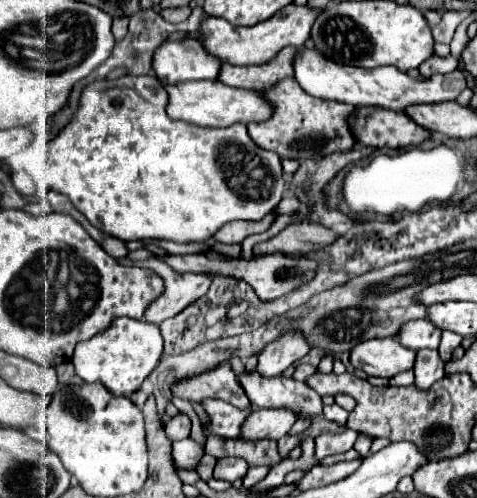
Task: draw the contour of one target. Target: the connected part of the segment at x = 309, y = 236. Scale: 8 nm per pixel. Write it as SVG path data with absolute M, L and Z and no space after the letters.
M291 222L287 224L277 236L269 238L267 242L255 244L253 254L255 256L265 256L273 252L283 252L283 254L301 254L309 250L323 248L325 244L331 244L337 238L337 234L321 224L315 222Z

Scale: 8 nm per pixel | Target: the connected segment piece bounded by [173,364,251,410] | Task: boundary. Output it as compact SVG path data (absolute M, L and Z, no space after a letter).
M221 364L213 372L195 376L193 380L183 380L173 386L173 396L183 398L191 404L201 404L207 398L219 398L223 402L233 404L239 410L247 410L251 406L247 394L243 392L237 376L233 374L229 364Z

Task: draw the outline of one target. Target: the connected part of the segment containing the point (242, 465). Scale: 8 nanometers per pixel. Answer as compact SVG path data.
M225 457L221 460L217 460L217 466L215 466L215 478L221 478L221 480L227 480L227 482L235 482L239 478L243 478L249 470L249 464L241 458Z

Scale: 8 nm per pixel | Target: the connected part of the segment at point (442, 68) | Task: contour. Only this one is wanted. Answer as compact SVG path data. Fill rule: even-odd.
M431 56L431 58L427 58L421 66L419 66L419 72L423 74L423 76L433 76L433 74L447 74L447 72L453 72L457 68L457 58L453 58L453 56L445 56L445 58L441 58L441 56Z

